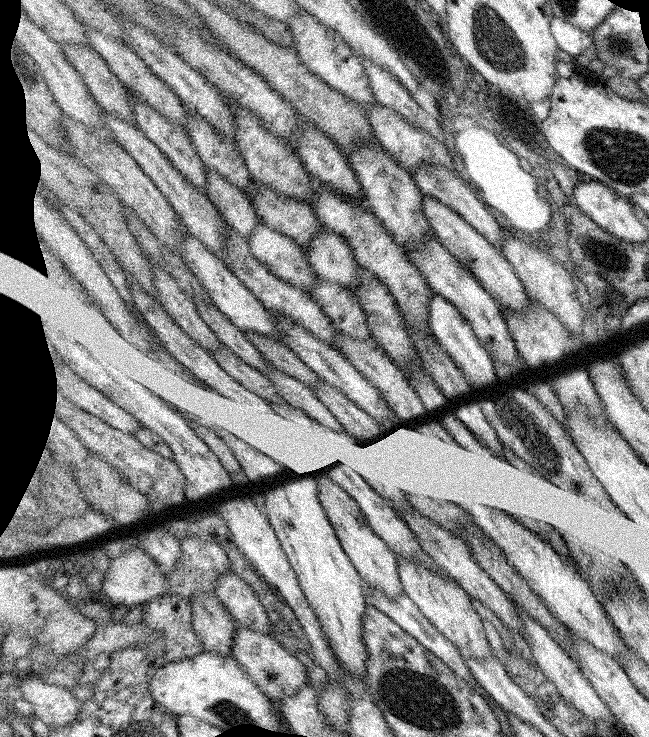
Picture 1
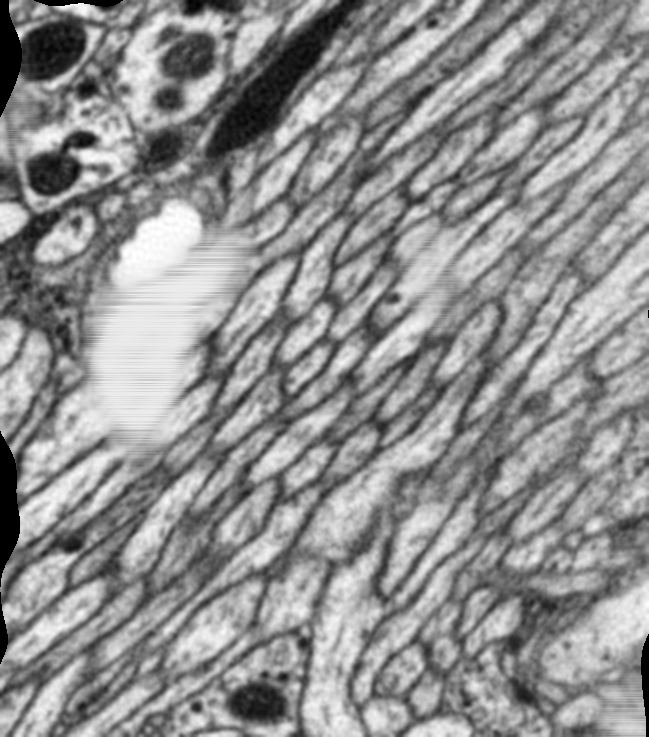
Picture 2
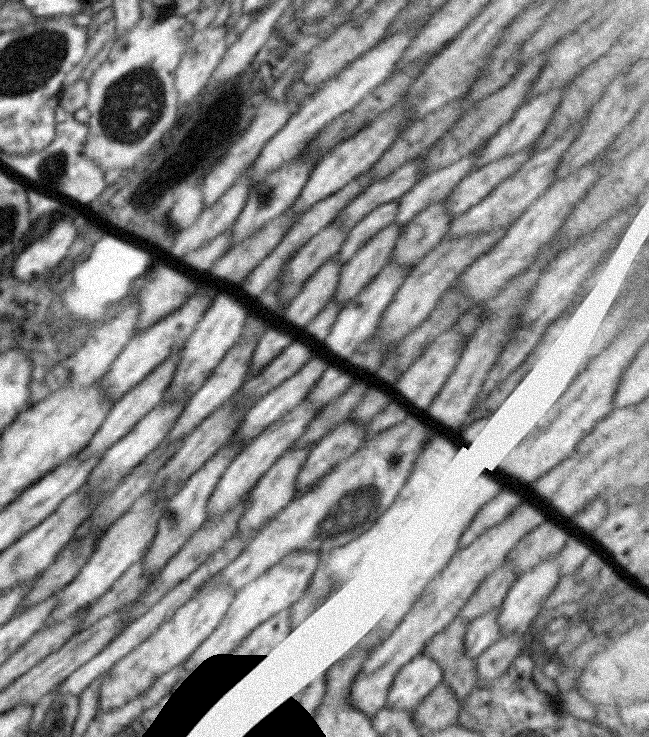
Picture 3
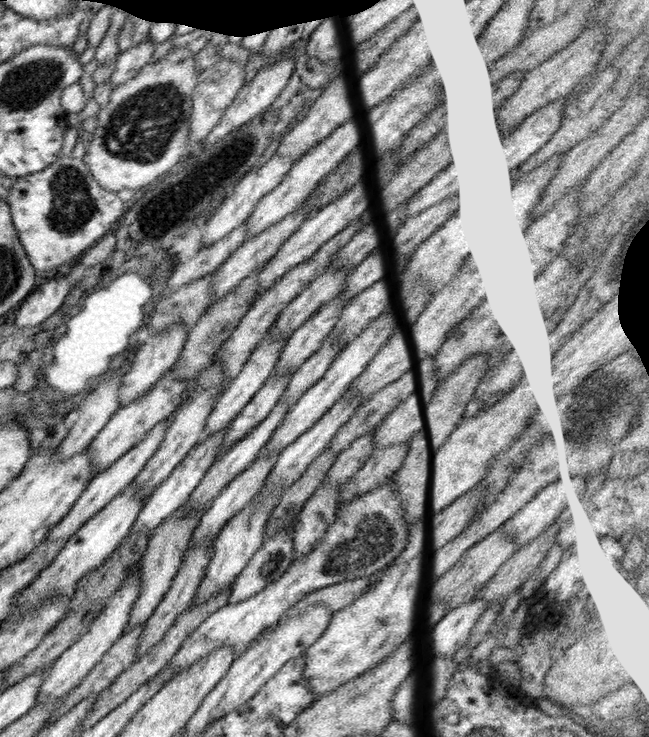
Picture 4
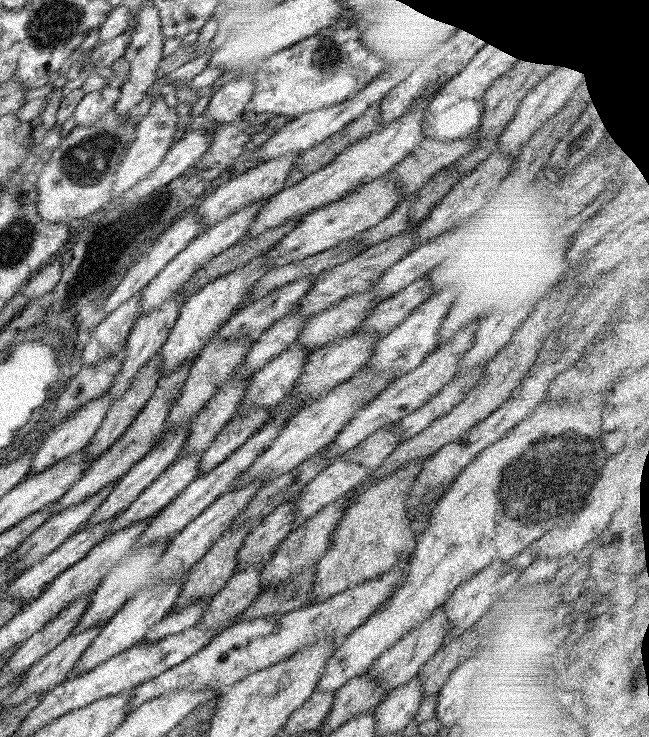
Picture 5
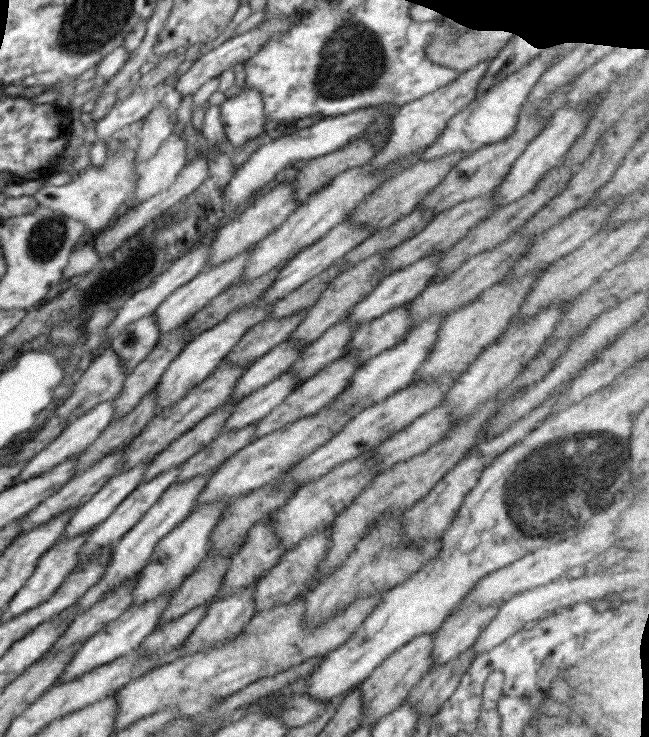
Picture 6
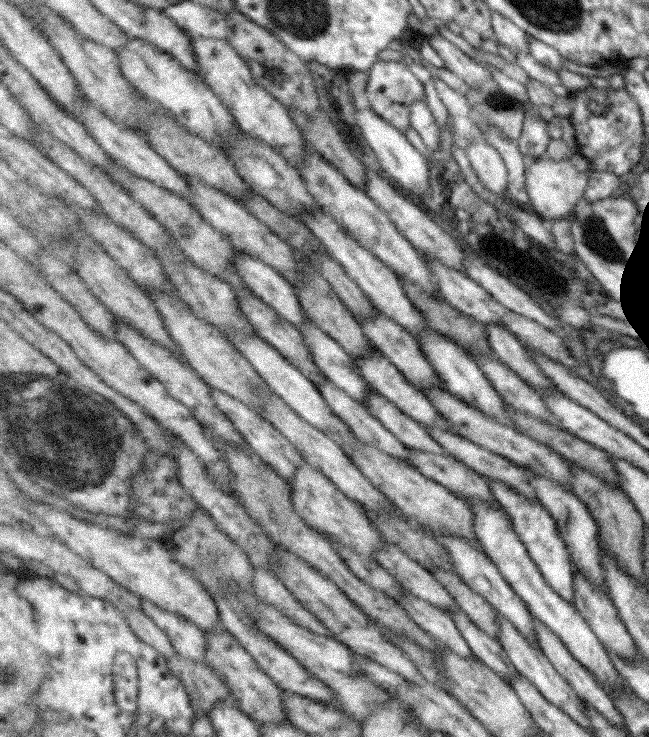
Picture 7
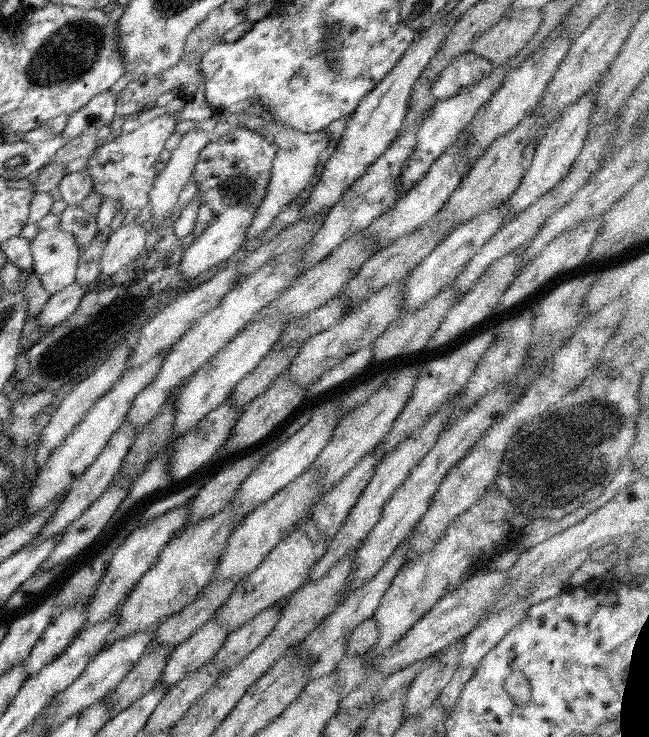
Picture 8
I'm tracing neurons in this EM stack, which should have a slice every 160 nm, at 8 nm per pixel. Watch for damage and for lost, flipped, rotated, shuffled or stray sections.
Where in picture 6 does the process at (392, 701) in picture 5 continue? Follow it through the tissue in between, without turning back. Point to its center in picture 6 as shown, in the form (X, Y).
(396, 730)

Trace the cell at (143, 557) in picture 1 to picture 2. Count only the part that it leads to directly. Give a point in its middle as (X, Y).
(504, 618)

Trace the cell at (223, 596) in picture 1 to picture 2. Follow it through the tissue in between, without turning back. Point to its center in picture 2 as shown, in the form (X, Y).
(405, 669)

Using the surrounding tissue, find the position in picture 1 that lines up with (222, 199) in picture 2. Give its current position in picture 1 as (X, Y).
(468, 155)

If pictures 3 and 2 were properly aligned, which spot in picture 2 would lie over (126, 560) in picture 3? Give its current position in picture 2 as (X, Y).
(138, 577)

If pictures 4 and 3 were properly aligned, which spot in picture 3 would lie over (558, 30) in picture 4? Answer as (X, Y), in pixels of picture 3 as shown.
(535, 46)

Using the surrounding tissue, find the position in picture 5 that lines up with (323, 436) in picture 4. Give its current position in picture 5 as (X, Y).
(276, 469)

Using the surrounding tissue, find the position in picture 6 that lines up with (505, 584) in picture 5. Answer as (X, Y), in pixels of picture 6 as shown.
(524, 582)

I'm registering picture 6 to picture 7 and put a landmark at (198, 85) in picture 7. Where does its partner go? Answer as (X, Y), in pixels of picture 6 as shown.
(443, 145)

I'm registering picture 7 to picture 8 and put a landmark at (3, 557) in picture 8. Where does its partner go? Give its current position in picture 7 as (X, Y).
(648, 456)

